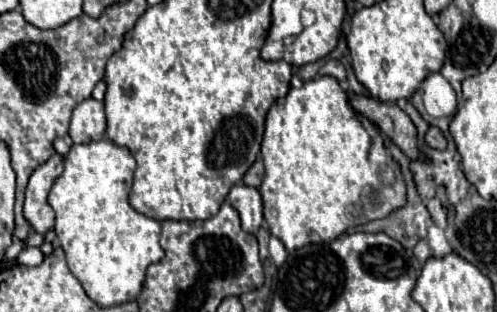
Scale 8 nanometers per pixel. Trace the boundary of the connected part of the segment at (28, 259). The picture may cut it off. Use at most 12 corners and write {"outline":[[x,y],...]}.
{"outline":[[27,248],[17,256],[25,266],[41,266],[45,256],[39,248]]}

